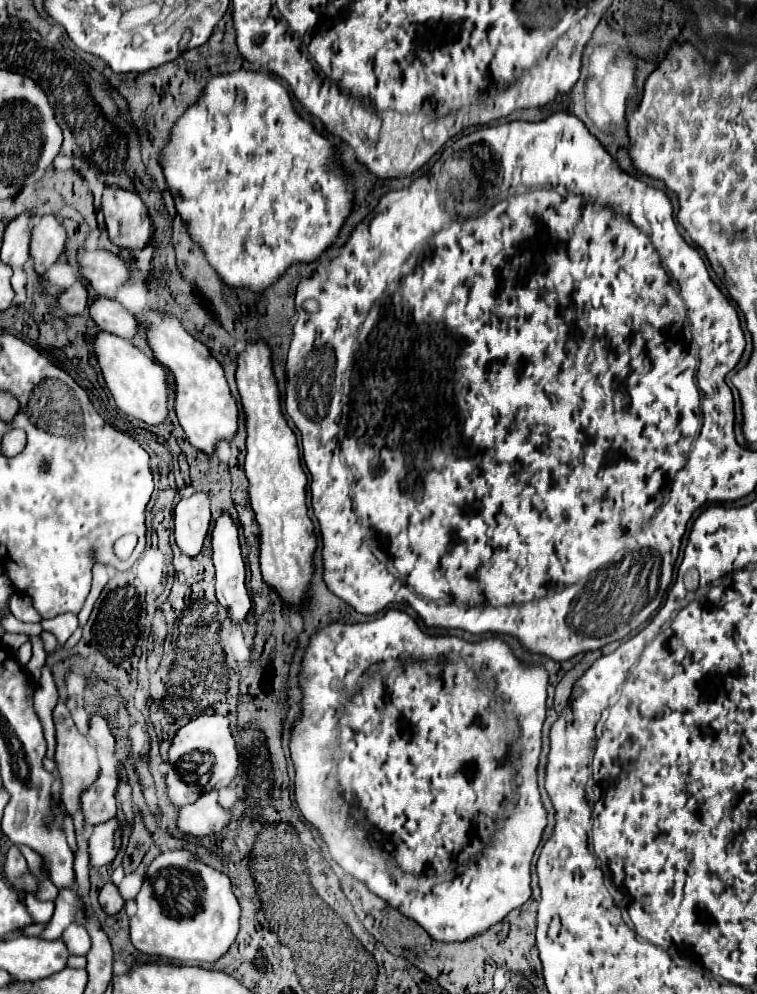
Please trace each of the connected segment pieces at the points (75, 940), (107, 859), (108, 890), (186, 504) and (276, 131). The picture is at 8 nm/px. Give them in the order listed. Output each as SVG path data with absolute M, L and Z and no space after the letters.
M71 924L61 934L61 940L67 946L69 954L77 954L77 956L85 956L89 952L89 946L91 946L91 938L89 938L83 924Z
M117 818L97 824L89 834L89 866L101 868L113 862L121 846L121 830Z
M107 882L103 888L101 888L101 892L99 892L99 904L101 904L101 908L105 910L105 914L109 914L109 916L113 916L113 914L117 914L119 910L123 910L123 898L119 896L119 890L117 890L117 886L115 884L111 884L111 882Z
M195 492L189 498L181 498L173 510L173 524L175 544L181 548L183 554L197 556L211 524L209 498L203 492Z
M237 70L237 72L225 72L225 74L211 76L203 90L205 92L199 94L197 102L191 104L185 110L185 114L171 126L169 142L167 142L165 150L159 152L161 170L163 170L169 192L175 196L175 210L181 216L185 228L189 230L189 238L193 238L193 244L197 244L203 250L205 260L217 272L217 276L229 288L235 288L235 290L245 288L255 294L261 294L265 288L273 286L281 276L285 276L285 272L291 264L315 262L337 240L343 224L347 222L347 218L351 214L353 202L355 202L355 184L351 182L351 176L347 176L347 172L339 160L339 148L335 144L331 144L325 136L315 132L315 128L293 110L287 90L277 80L273 80L261 72Z

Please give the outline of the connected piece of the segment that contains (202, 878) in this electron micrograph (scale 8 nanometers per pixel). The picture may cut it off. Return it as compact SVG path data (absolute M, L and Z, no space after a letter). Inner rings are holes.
M187 850L159 854L135 898L137 914L131 918L131 942L149 956L187 962L215 962L229 950L237 932L241 908L227 874L203 864Z

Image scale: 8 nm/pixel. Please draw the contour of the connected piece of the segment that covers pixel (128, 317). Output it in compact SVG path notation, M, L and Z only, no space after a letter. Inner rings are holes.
M95 296L93 304L89 306L89 316L97 324L97 328L117 334L121 338L133 338L141 334L141 328L135 320L133 314L129 314L119 302L105 298L105 296Z

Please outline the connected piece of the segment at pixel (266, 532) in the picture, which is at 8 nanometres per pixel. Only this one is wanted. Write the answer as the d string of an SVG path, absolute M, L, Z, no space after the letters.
M255 342L239 354L237 362L237 388L247 428L245 472L249 478L251 506L261 526L261 572L265 582L281 594L283 602L295 606L301 604L313 576L311 556L315 552L315 532L313 522L307 516L307 476L301 470L297 438L281 414L271 350L265 342Z

